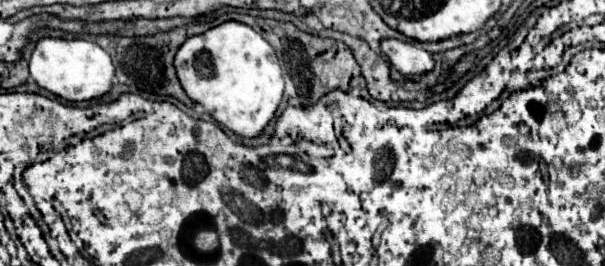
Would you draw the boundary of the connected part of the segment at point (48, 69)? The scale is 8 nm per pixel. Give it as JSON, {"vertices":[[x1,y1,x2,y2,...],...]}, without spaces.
{"vertices":[[40,39,30,59,32,79,46,91,66,101,90,101,106,95,112,89,114,65,110,55,92,41,86,39]]}

